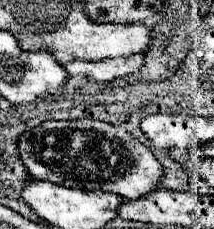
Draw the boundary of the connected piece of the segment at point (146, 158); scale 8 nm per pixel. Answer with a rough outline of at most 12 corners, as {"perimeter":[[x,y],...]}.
{"perimeter":[[44,121],[16,143],[34,179],[138,199],[162,165],[124,127]]}

